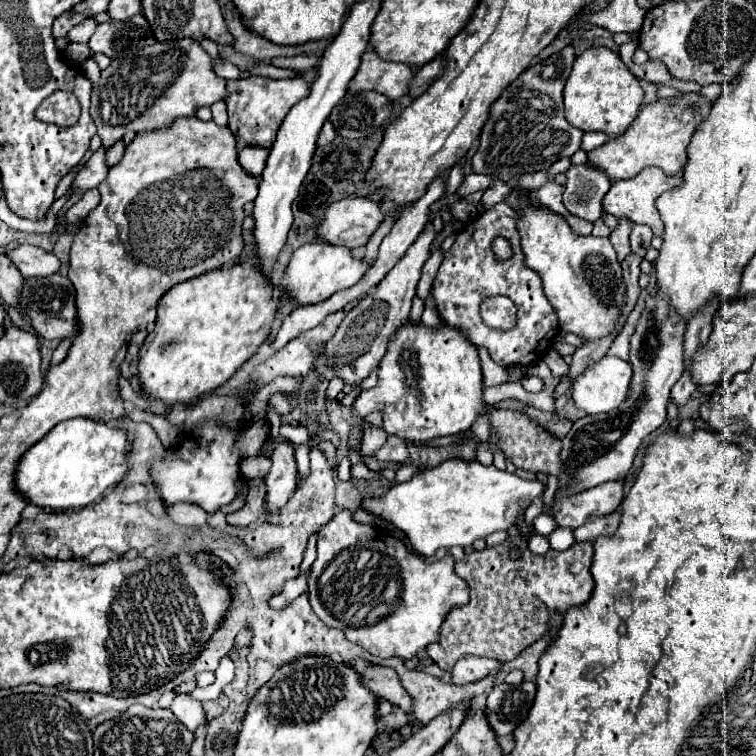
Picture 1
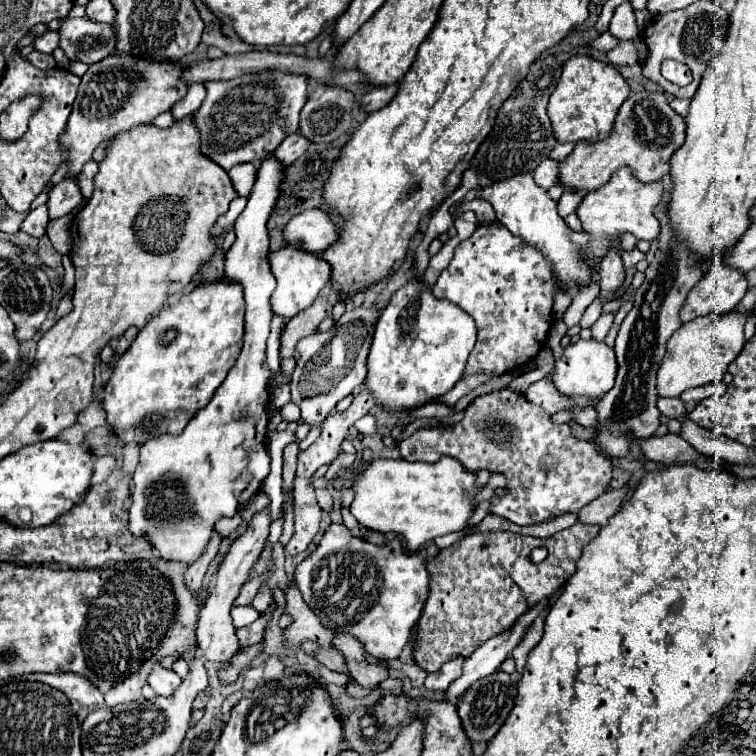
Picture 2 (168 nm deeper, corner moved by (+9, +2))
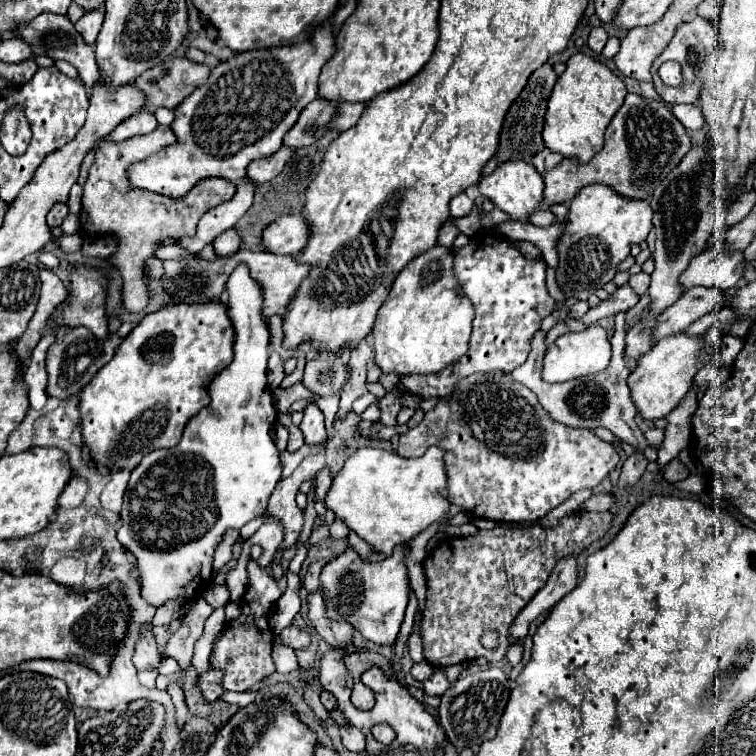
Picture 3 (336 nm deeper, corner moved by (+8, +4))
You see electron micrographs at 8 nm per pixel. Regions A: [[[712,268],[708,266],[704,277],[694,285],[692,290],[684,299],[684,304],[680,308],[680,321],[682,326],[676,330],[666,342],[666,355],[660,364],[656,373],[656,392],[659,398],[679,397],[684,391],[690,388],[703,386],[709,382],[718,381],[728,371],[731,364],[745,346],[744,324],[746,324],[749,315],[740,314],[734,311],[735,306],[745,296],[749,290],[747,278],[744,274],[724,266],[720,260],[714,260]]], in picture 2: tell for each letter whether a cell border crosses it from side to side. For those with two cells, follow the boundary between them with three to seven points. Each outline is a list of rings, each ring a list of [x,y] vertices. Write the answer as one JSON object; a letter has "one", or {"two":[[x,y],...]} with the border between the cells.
{"A":{"two":[[733,311],[723,314],[707,313],[682,323]]}}

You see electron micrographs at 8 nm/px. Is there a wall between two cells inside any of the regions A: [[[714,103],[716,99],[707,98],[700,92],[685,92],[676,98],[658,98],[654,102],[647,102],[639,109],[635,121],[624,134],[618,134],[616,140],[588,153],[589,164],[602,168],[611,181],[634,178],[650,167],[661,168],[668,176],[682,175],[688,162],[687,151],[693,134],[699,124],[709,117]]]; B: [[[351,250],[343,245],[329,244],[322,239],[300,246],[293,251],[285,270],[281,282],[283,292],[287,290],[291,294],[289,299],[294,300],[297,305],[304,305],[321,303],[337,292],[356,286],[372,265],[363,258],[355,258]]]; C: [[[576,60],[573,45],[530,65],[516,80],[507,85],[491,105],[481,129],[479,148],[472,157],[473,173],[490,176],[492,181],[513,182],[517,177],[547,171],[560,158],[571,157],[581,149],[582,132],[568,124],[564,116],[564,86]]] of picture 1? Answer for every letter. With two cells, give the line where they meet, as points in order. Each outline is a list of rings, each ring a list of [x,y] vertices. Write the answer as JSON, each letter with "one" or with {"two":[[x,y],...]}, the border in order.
{"A":"one","B":"one","C":"one"}

